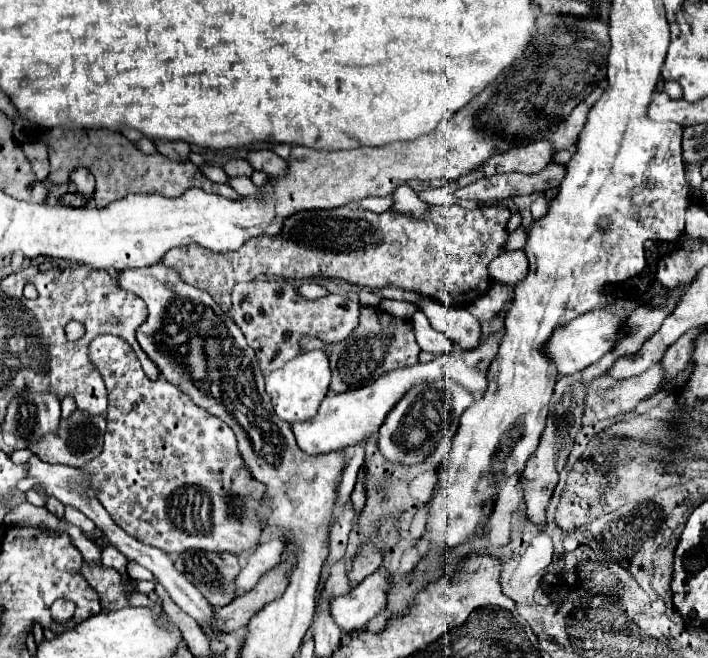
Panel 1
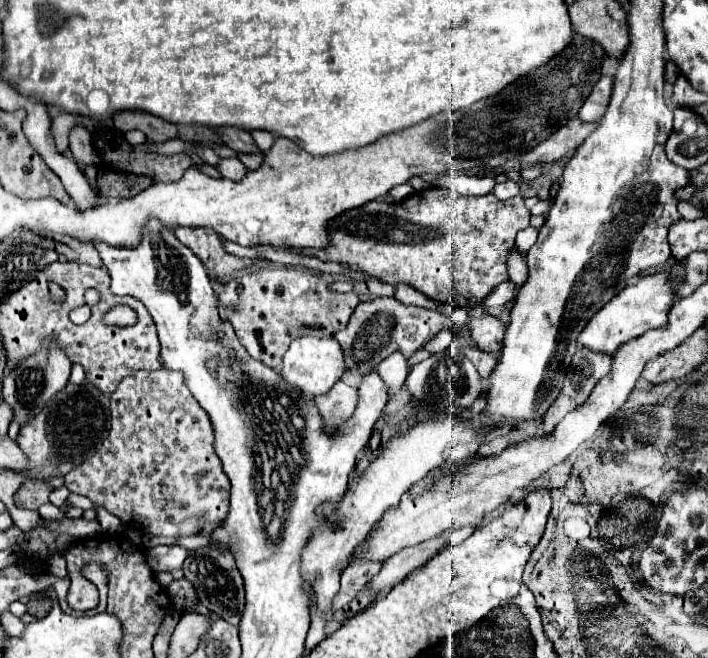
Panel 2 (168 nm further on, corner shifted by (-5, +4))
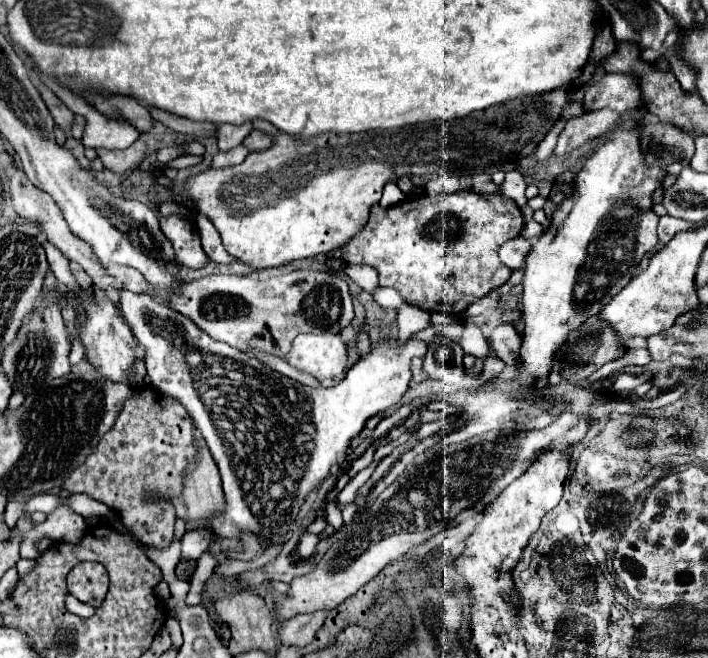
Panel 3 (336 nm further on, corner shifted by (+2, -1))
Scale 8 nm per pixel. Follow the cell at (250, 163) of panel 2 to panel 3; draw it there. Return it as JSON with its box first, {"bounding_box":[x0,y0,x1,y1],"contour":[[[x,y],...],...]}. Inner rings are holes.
{"bounding_box":[243,131,271,153],"contour":[[[251,131],[251,135],[243,141],[243,147],[247,147],[251,153],[253,151],[263,151],[269,145],[271,145],[271,139],[265,133],[261,133],[261,131]]]}

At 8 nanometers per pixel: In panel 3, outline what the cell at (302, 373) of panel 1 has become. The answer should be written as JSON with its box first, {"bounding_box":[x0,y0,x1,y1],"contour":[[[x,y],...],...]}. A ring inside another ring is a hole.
{"bounding_box":[287,335,347,379],"contour":[[[297,335],[287,363],[315,379],[341,379],[347,367],[347,347],[339,335]]]}

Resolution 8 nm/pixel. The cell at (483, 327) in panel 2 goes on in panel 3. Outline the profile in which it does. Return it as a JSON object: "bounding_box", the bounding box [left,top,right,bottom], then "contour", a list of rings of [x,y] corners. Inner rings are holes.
{"bounding_box":[489,325,521,371],"contour":[[[499,325],[497,331],[493,331],[493,335],[489,337],[489,345],[491,345],[491,351],[503,363],[509,363],[513,371],[515,359],[517,359],[517,347],[521,345],[519,331],[513,325]]]}

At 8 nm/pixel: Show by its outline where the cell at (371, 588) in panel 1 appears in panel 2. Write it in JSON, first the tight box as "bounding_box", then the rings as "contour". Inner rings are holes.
{"bounding_box":[370,538,440,596],"contour":[[[432,538],[432,540],[424,542],[424,544],[400,550],[388,562],[384,562],[382,570],[372,578],[370,590],[374,594],[386,596],[394,588],[394,584],[400,584],[410,572],[424,566],[438,550],[440,550],[438,538]]]}

